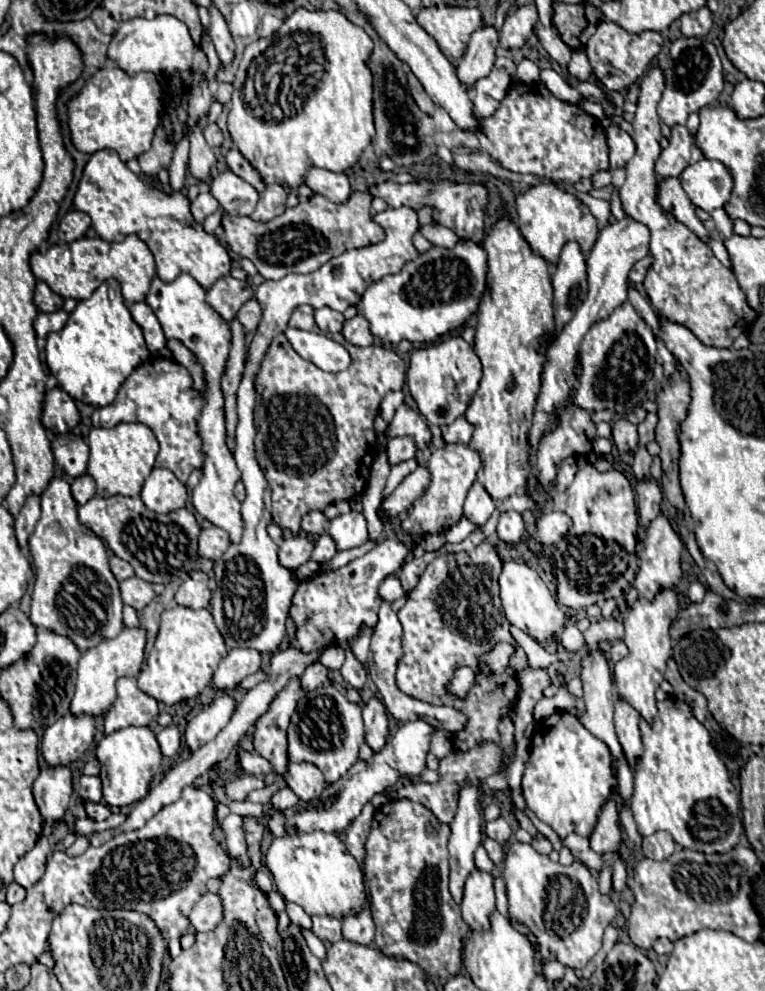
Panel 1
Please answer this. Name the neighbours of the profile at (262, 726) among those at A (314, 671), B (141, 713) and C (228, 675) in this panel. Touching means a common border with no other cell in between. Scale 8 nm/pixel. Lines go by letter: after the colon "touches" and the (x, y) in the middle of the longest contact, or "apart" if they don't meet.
A: touches (300, 685)
B: apart
C: apart

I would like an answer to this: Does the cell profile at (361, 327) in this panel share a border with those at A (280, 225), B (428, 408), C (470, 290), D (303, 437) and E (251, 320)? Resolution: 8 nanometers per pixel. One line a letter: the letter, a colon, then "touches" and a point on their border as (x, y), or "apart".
A: apart
B: apart
C: touches (369, 326)
D: touches (353, 344)
E: apart

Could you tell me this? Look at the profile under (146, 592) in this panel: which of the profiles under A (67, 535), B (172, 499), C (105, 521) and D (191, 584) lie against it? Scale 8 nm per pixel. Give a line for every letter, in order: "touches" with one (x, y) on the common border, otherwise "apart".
A: touches (120, 594)
B: apart
C: touches (143, 579)
D: apart

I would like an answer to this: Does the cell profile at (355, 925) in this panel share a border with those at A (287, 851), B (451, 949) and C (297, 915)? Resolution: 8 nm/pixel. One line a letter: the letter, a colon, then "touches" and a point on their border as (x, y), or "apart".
A: touches (356, 913)
B: touches (373, 923)
C: apart

